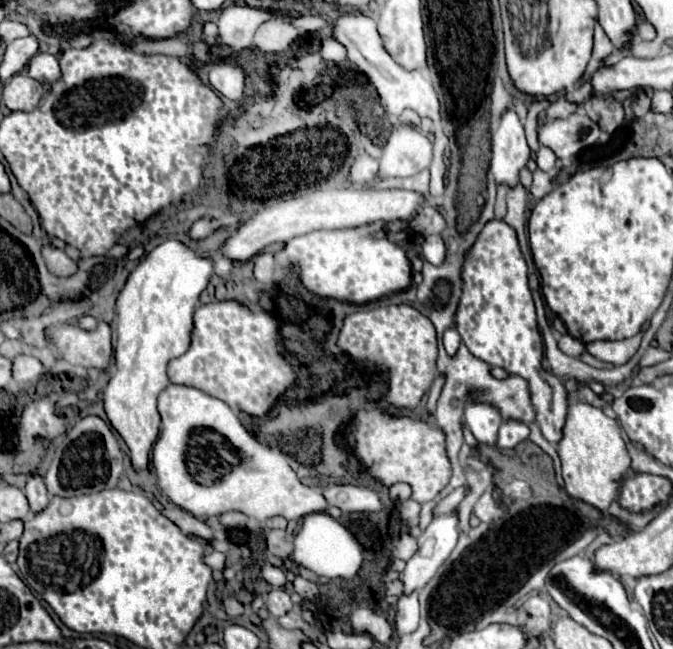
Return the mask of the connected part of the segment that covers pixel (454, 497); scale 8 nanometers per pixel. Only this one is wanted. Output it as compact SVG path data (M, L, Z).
M459 487L459 493L451 493L451 495L447 495L445 499L441 499L437 505L435 505L435 509L433 509L433 515L443 515L443 513L449 513L449 511L453 511L455 509L455 503L459 503L461 499L463 499L463 495L465 495L465 487Z

